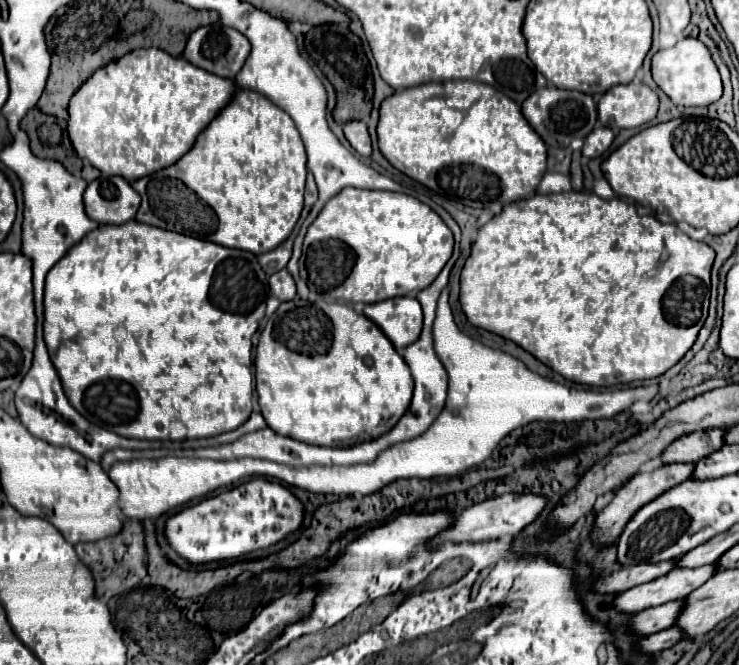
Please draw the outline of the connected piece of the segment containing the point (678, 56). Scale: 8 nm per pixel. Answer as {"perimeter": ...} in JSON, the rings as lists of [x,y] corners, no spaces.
{"perimeter":[[[682,38],[672,48],[652,56],[652,78],[658,88],[678,106],[710,106],[722,96],[722,80],[708,48],[696,38]]]}

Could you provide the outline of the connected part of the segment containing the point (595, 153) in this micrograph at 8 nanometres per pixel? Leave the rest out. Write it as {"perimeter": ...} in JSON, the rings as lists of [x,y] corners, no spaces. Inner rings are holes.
{"perimeter":[[[598,126],[584,138],[582,154],[586,158],[598,158],[610,148],[612,140],[614,140],[614,132],[610,128],[606,128],[606,126]]]}

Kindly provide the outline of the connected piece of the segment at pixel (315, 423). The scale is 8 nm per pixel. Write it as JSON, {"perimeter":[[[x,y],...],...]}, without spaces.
{"perimeter":[[[294,298],[282,302],[268,318],[256,346],[256,392],[266,424],[288,438],[316,446],[352,446],[386,434],[406,412],[412,400],[408,364],[394,350],[382,330],[348,304],[308,302]]]}

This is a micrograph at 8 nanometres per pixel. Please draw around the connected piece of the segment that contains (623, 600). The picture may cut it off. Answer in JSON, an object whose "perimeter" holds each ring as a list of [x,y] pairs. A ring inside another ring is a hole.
{"perimeter":[[[700,566],[700,568],[678,568],[670,570],[670,574],[656,578],[654,582],[634,586],[622,594],[618,594],[612,602],[612,608],[620,614],[636,614],[640,610],[660,606],[672,600],[680,600],[688,596],[692,590],[702,586],[716,574],[716,566]]]}

